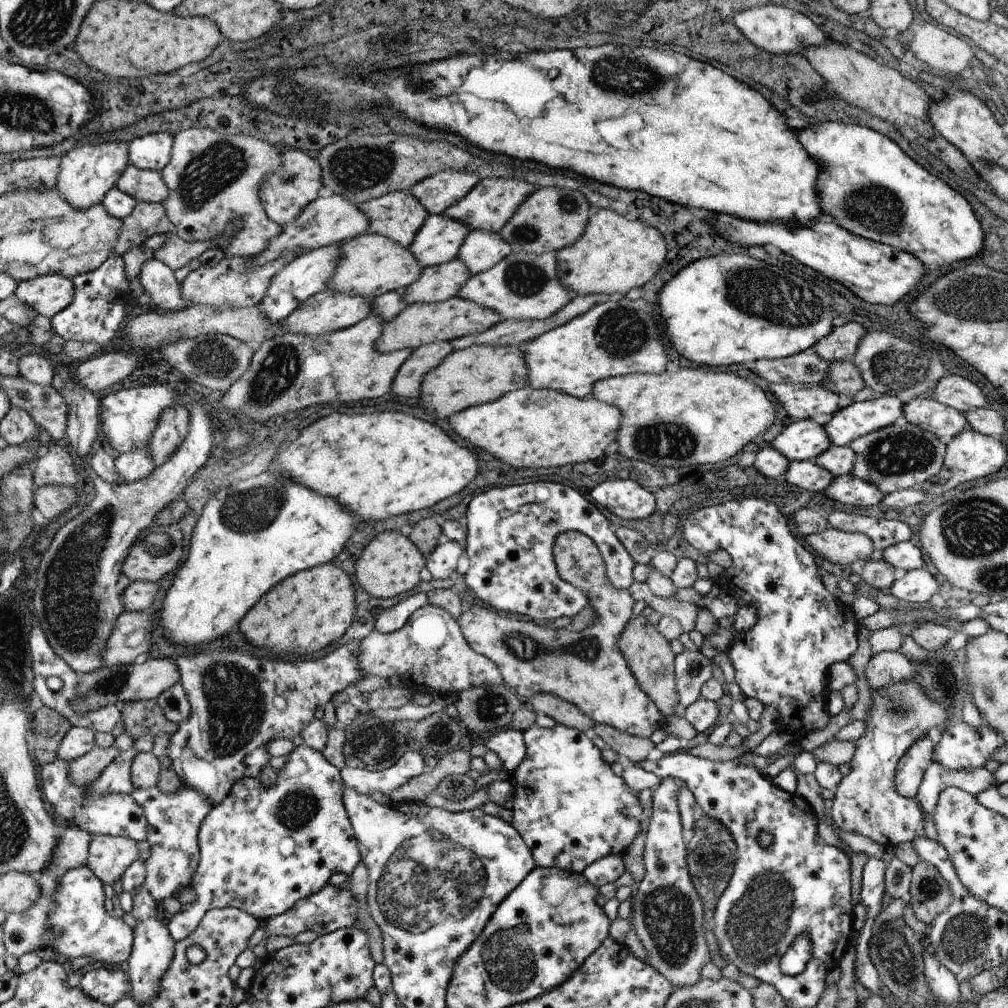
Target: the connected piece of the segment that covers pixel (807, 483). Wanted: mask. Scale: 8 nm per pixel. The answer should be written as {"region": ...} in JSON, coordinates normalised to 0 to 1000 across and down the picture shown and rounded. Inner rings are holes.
{"region":[[[809,456],[784,457],[779,468],[779,475],[792,484],[798,484],[804,488],[815,488],[826,477],[826,470],[823,470],[817,463],[812,462]]]}

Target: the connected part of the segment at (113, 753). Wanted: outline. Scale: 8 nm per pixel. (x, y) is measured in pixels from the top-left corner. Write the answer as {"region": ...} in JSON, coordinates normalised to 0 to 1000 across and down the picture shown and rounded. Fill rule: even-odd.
{"region":[[[115,740],[106,743],[92,742],[79,753],[72,754],[69,758],[69,772],[73,779],[89,779],[95,771],[101,768],[103,762],[107,760],[119,748]]]}

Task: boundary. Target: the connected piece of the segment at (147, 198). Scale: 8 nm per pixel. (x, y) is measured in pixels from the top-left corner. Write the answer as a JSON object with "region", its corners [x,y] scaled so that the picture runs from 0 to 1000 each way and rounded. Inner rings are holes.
{"region":[[[127,163],[120,177],[116,179],[115,187],[146,201],[160,201],[168,194],[168,187],[160,170],[141,169],[132,163]]]}

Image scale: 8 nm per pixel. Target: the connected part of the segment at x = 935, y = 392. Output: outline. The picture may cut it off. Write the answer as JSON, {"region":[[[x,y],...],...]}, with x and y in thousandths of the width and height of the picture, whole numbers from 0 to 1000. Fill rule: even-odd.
{"region":[[[940,369],[926,383],[924,395],[955,410],[981,403],[974,387],[966,379]]]}

